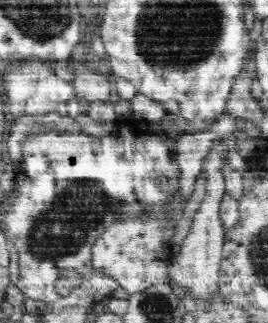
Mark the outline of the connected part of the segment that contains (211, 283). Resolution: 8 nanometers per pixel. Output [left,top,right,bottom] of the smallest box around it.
[168,136,229,301]

